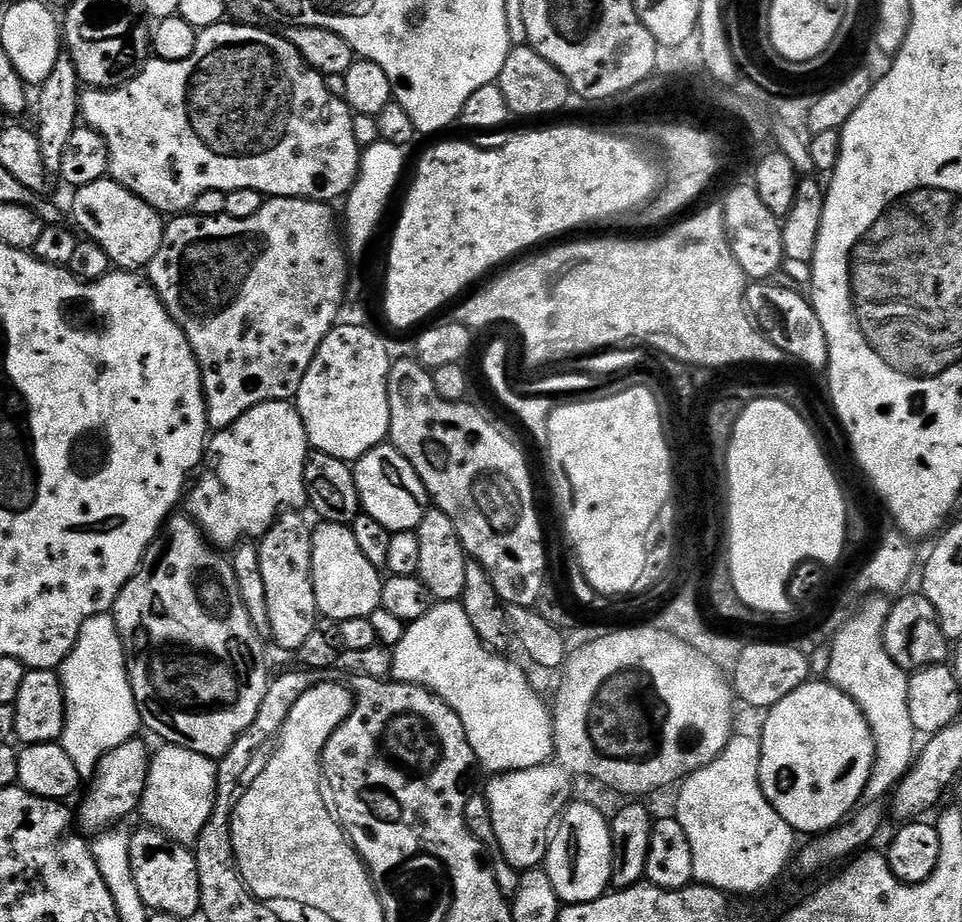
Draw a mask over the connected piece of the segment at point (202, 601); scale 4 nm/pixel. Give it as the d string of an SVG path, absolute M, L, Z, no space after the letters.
M173 514L144 551L140 569L124 583L114 615L121 633L137 628L144 635L128 666L141 725L161 736L164 744L177 744L219 761L258 716L270 681L264 665L265 641L255 632L243 604L231 559L213 547L191 516Z

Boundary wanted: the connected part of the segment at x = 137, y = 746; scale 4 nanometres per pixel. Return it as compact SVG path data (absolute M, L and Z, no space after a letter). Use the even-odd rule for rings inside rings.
M143 739L127 740L114 750L110 750L98 762L96 775L91 777L88 793L78 808L78 824L85 833L99 834L111 829L119 820L135 813L144 797L148 781L148 766L150 763L150 748L142 742ZM84 828L85 829L84 829ZM88 831L88 832L87 832Z

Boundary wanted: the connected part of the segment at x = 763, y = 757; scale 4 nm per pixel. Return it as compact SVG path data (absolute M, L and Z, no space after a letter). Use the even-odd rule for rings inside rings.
M816 678L798 686L782 702L767 709L764 733L759 733L760 785L774 810L792 827L793 832L823 834L837 824L845 823L848 811L859 805L876 757L874 738L862 710L832 682L823 684Z

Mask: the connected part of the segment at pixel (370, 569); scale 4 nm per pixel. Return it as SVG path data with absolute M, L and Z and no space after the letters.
M321 521L317 525L312 528L311 538L312 581L317 613L321 617L329 616L332 622L369 616L375 608L380 607L384 585L381 571L367 561L349 525L328 521Z

